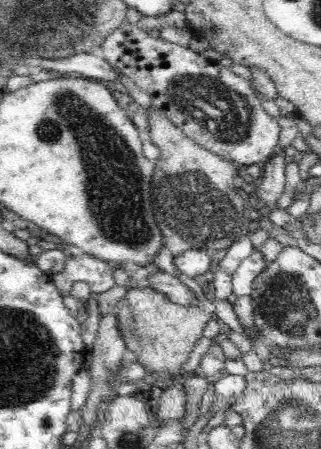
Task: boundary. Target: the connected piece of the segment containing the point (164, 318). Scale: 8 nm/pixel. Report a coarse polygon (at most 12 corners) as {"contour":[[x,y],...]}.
{"contour":[[132,286],[117,320],[127,353],[171,387],[211,307]]}

